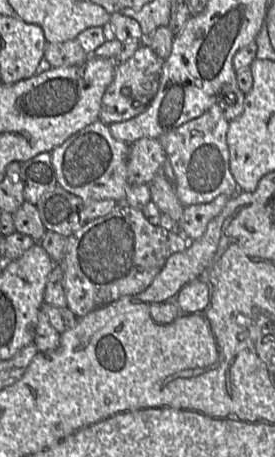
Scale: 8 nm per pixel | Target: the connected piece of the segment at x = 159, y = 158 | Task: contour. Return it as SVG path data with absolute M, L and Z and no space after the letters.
M143 137L130 145L127 160L130 185L148 184L161 170L166 152L158 139Z

